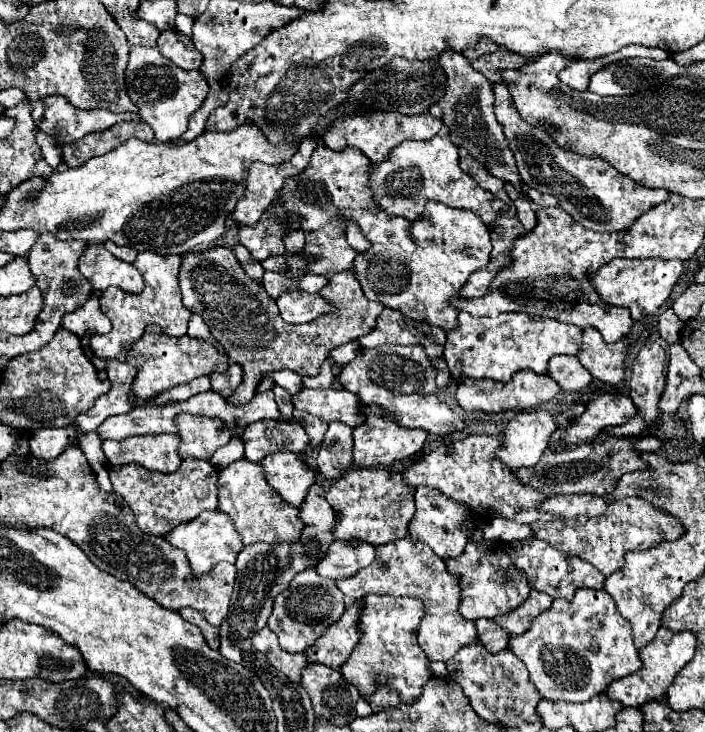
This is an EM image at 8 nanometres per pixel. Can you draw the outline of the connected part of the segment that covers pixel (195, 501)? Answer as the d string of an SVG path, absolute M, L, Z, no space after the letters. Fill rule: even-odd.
M183 459L183 463L179 465L179 469L175 473L153 473L139 465L119 465L119 467L109 467L109 477L113 483L113 491L117 491L125 499L125 503L129 503L129 507L133 509L141 531L151 533L151 535L165 535L179 523L195 519L203 511L217 509L217 471L209 461Z

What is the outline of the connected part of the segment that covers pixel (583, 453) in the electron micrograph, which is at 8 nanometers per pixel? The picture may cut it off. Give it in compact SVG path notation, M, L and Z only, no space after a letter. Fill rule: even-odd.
M607 439L607 441L591 441L577 445L575 449L565 449L559 453L545 451L539 463L533 467L533 475L529 485L545 495L573 495L573 493L593 493L603 495L613 489L615 481L629 471L645 469L645 463L633 451L631 439Z

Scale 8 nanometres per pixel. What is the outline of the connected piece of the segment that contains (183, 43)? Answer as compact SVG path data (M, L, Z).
M163 31L161 37L157 39L157 49L163 57L169 57L169 61L187 71L199 69L203 63L203 57L193 47L193 41L177 31Z

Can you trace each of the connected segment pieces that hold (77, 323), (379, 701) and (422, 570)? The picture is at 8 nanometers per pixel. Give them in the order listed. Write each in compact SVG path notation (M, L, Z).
M93 293L85 305L79 305L73 313L67 313L61 321L61 327L71 331L79 341L85 339L87 331L95 331L99 335L105 335L111 331L111 321L103 315L99 305L99 295Z
M379 687L377 691L375 691L375 695L373 695L373 701L369 701L369 705L373 707L373 711L377 713L377 711L385 711L385 709L391 709L391 707L397 707L399 703L397 703L397 693L395 691L391 691L391 689L387 689L387 687Z
M409 535L387 545L379 545L375 561L369 567L361 569L357 575L345 581L337 581L337 587L343 591L347 605L369 593L419 599L425 605L425 617L421 619L419 625L419 647L425 651L429 661L447 663L453 657L453 653L457 653L457 649L477 639L475 623L463 619L457 613L459 607L457 577L447 573L445 561L437 557L437 553L433 553L423 543L413 541Z

